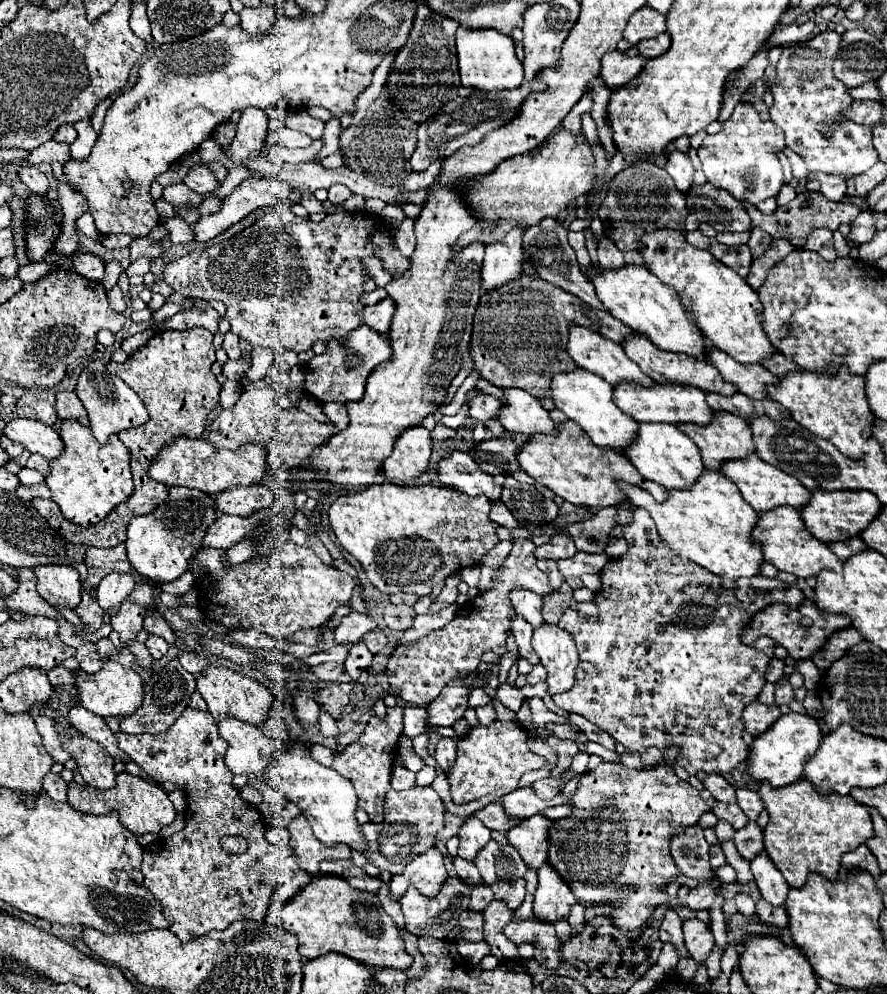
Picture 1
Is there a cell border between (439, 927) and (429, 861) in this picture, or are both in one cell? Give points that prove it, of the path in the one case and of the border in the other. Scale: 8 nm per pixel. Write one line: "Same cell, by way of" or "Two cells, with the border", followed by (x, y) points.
Two cells, with the border (399, 902), (400, 898), (408, 891), (410, 884), (413, 884), (424, 896), (438, 896), (442, 884), (448, 880), (449, 876)

